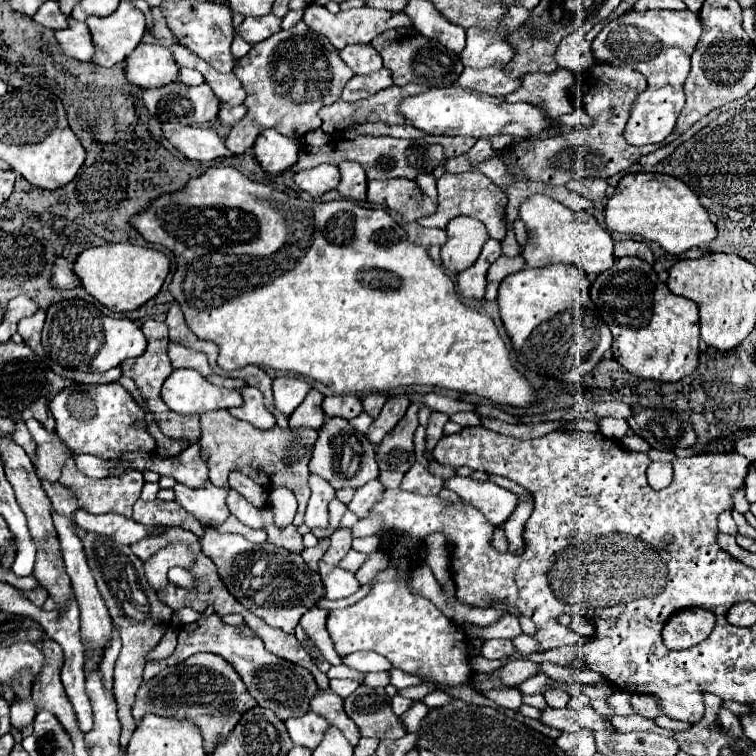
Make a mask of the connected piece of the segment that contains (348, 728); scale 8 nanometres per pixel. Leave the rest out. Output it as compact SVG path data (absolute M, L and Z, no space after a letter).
M318 689L310 701L310 709L316 711L318 715L322 715L330 725L336 725L352 745L358 745L358 739L360 739L358 727L346 715L346 711L342 707L342 699L332 689L328 689L328 691Z

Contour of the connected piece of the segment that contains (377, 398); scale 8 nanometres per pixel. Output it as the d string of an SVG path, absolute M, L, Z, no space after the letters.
M372 393L372 395L364 397L364 401L362 401L364 411L366 411L372 419L378 417L378 413L380 413L380 409L382 409L384 403L386 403L386 397L384 397L384 395L378 395L378 393Z

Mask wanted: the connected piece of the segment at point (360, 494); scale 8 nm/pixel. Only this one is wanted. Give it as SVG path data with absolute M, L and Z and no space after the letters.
M376 479L376 481L370 481L366 483L364 487L360 487L356 491L356 495L352 497L352 501L348 503L348 509L352 513L356 513L358 517L368 517L368 511L370 507L382 499L382 493L384 493L384 485Z

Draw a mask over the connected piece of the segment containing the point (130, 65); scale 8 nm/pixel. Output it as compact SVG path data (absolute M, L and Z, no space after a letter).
M140 43L126 57L126 79L140 89L164 87L178 79L178 65L168 47Z

